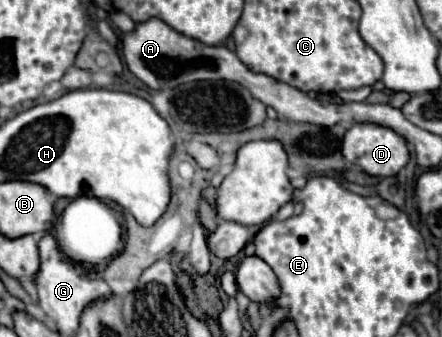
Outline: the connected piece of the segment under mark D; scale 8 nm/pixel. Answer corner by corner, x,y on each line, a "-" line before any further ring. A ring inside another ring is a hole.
357,122
345,132
343,156
347,158
347,162
361,166
367,174
387,178
387,176
395,176
401,168
405,168
405,164
409,162
409,146
407,140
391,128
369,122

